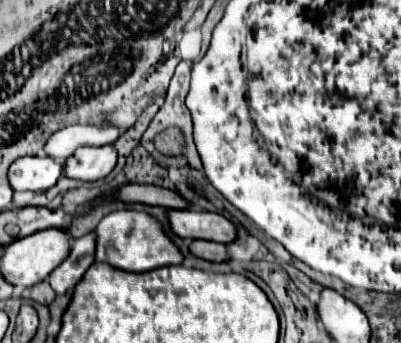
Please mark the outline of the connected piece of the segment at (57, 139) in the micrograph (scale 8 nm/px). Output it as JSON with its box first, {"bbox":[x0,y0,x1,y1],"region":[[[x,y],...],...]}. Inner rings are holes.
{"bbox":[45,123,121,161],"region":[[[113,123],[105,125],[71,125],[59,129],[51,139],[47,141],[45,153],[53,155],[53,159],[65,161],[73,155],[79,147],[101,147],[115,143],[121,135],[121,129]]]}

